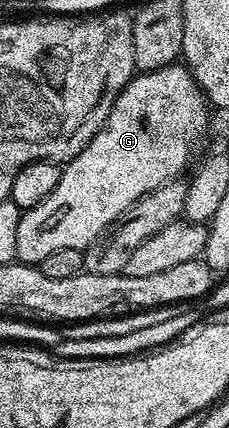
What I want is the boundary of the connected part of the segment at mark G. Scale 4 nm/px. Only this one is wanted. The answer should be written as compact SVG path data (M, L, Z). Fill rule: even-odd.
M183 63L167 64L165 68L153 72L133 75L132 81L118 94L98 134L90 138L82 154L63 165L54 194L38 202L38 206L21 211L17 228L16 260L21 264L39 266L42 258L57 250L88 248L97 243L119 221L120 215L147 192L179 181L183 177L180 175L193 167L192 155L204 144L204 135L208 132L208 112L210 113L210 105L203 89Z

